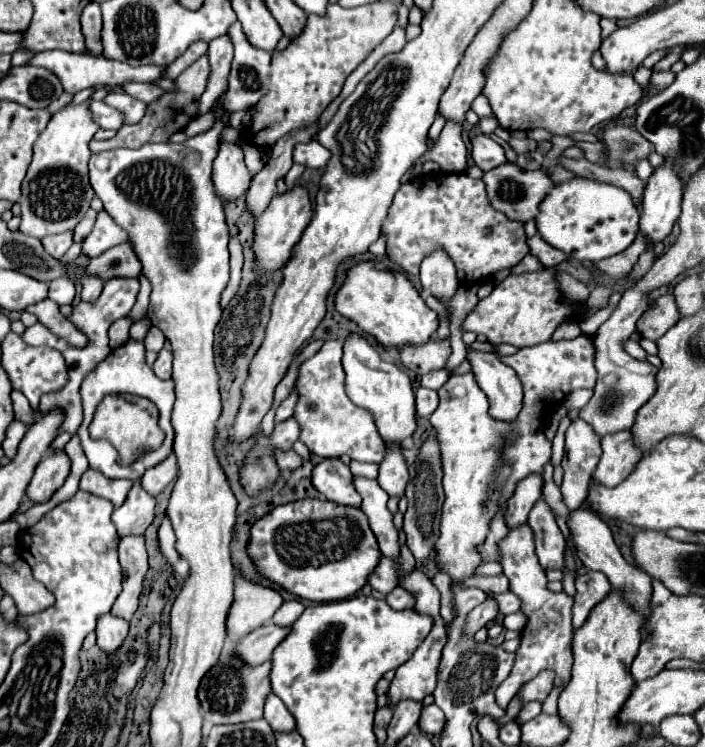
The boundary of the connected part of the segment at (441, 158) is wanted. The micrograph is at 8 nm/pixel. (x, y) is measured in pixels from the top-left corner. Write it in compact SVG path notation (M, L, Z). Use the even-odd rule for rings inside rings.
M446 121L436 145L418 160L410 180L423 174L423 165L428 160L436 161L444 173L464 173L468 169L462 125L456 125L456 121Z

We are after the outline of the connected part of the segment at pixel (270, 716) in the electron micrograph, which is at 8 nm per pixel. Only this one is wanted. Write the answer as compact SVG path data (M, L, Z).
M270 693L266 699L264 719L270 723L274 731L292 731L296 727L292 713L282 705L282 701L274 693Z

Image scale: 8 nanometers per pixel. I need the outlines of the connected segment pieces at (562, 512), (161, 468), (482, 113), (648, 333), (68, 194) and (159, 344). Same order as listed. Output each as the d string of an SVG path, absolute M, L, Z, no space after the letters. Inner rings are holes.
M548 462L544 466L543 472L543 498L557 515L568 517L568 515L570 515L570 511L564 504L561 491L553 480L553 472L554 467L551 462Z
M170 453L168 459L160 461L160 465L154 465L152 469L146 469L144 477L142 477L142 487L150 493L150 495L158 495L172 479L176 479L178 475L178 465L176 465L176 455Z
M478 95L478 97L474 99L472 109L474 109L474 113L476 113L478 117L488 117L488 115L492 115L492 109L490 109L488 99L486 99L484 95Z
M664 295L656 299L656 307L648 309L640 321L636 323L636 331L642 337L648 337L652 341L658 341L670 327L674 327L674 323L680 319L678 315L678 307L674 303L672 295Z
M90 101L66 105L64 109L56 111L34 145L34 159L24 177L22 197L18 201L22 207L20 231L24 235L42 239L46 235L70 231L90 209L94 191L90 189L88 181L88 157L92 155L88 143L92 141L98 127L92 121L88 103Z
M152 325L150 331L148 331L148 335L146 335L146 339L144 339L144 345L146 345L148 351L156 351L156 353L158 353L158 351L164 347L164 341L166 341L164 333L160 333L160 329L156 329L156 327Z

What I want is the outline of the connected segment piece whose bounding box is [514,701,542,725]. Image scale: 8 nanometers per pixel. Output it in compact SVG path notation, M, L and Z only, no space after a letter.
M532 701L532 703L526 703L522 709L520 709L520 713L516 715L516 723L518 725L524 725L526 721L530 721L530 719L534 719L538 713L542 711L542 703L538 703L538 701Z

